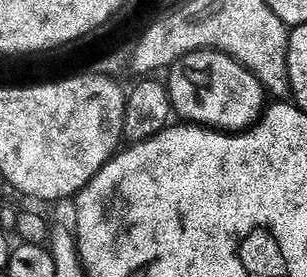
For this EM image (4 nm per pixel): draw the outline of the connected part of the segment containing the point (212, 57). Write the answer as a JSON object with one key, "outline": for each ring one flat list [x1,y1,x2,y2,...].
{"outline":[[225,52,186,54,167,69,166,85,173,113,181,121,203,124,205,128,215,128,221,132,235,134,251,128,266,107,266,93,258,78,254,78,254,74,246,70,246,66,242,66]]}

